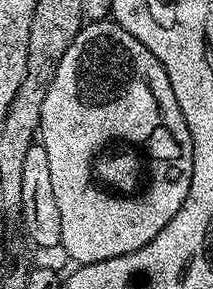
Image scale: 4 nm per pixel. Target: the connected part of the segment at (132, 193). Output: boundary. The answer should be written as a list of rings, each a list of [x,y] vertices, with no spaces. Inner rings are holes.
[[[112,19],[97,20],[94,24],[86,23],[75,42],[67,46],[67,54],[63,54],[55,70],[55,78],[51,78],[51,86],[47,86],[47,98],[43,98],[39,142],[47,150],[47,163],[51,165],[51,186],[55,189],[55,203],[59,205],[60,247],[65,248],[66,254],[74,260],[74,265],[107,262],[107,258],[119,258],[147,246],[147,242],[151,242],[151,238],[155,238],[155,234],[159,234],[159,230],[163,230],[163,226],[167,226],[167,222],[171,222],[171,218],[179,214],[179,206],[183,206],[187,198],[193,173],[191,130],[183,118],[183,110],[179,110],[179,102],[175,102],[175,90],[171,90],[167,70],[159,62],[159,58],[155,58],[155,54],[151,54],[151,50],[147,50],[147,46],[139,42],[139,38],[123,30],[123,26]]]

